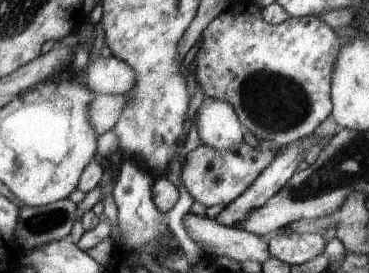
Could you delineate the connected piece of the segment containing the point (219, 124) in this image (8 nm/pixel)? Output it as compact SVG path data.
M211 98L196 110L197 133L203 146L232 152L235 145L243 143L244 130L229 103Z

